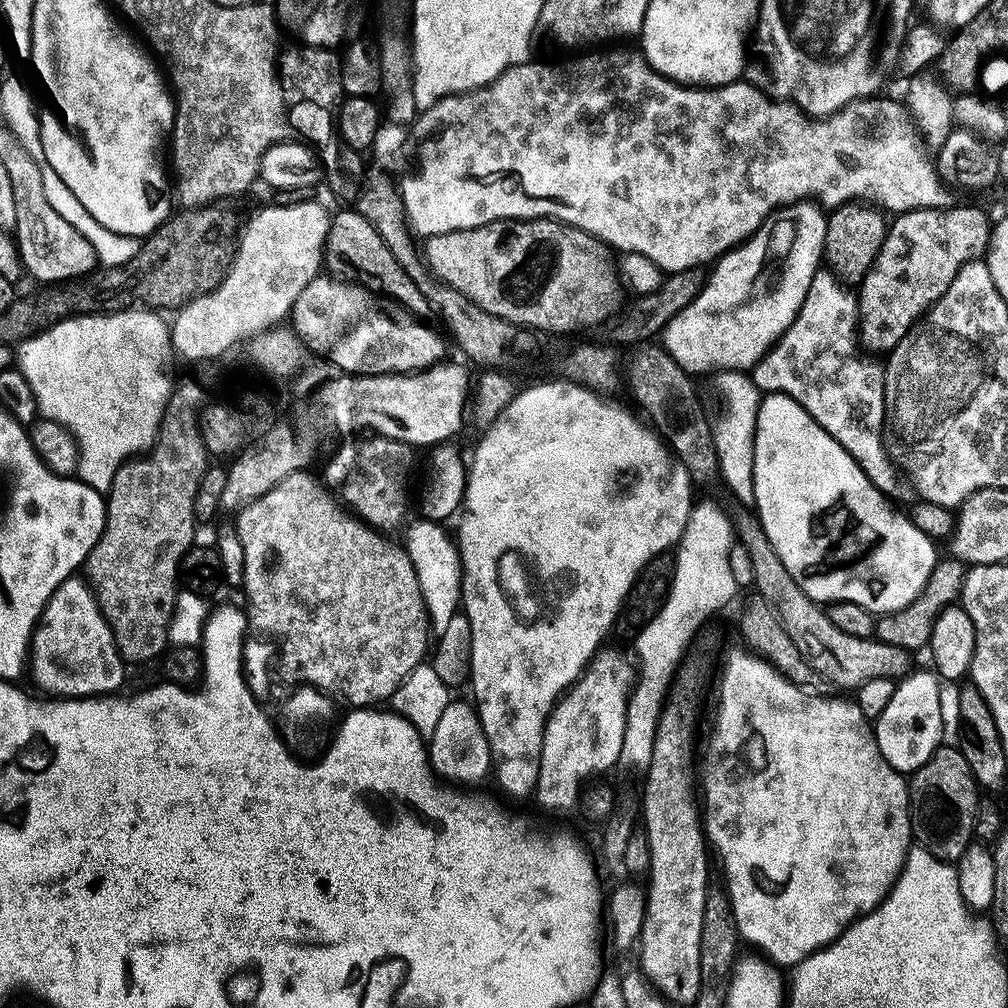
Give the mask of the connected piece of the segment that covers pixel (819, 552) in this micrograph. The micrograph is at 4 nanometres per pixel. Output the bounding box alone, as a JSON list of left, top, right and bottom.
[753,392,938,614]

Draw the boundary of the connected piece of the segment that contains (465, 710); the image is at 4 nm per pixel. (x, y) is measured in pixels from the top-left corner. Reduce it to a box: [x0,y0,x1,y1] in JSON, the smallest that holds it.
[430,702,494,786]

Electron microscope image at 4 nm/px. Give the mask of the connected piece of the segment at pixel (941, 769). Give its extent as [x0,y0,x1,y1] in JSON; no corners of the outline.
[908,746,982,866]

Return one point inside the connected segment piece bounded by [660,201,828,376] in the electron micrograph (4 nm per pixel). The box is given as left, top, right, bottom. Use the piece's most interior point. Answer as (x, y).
(755, 293)

